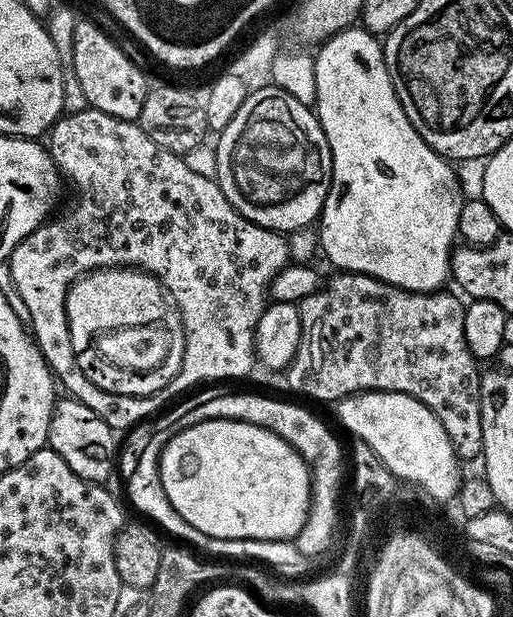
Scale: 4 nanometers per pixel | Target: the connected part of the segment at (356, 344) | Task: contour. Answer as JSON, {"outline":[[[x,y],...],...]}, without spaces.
{"outline":[[[337,272],[334,275],[330,282],[328,279],[320,290],[299,303],[301,339],[293,362],[284,371],[286,384],[305,398],[330,404],[370,390],[409,394],[419,400],[419,404],[435,412],[458,459],[480,459],[483,448],[482,371],[477,370],[478,359],[474,358],[471,348],[467,348],[467,336],[463,336],[466,303],[456,293],[420,294],[392,286],[366,274]]]}

